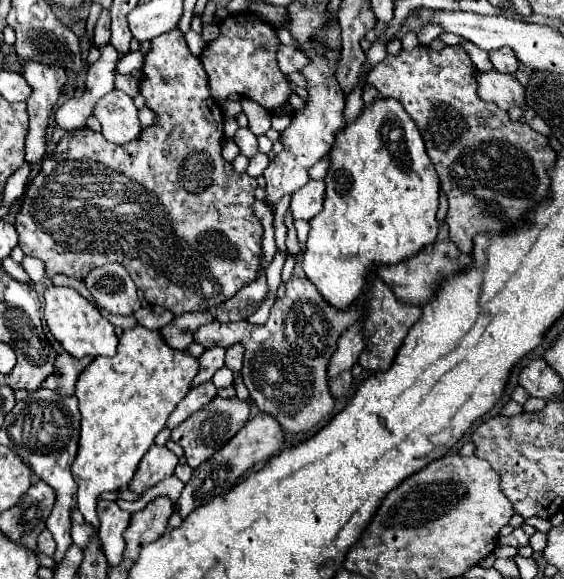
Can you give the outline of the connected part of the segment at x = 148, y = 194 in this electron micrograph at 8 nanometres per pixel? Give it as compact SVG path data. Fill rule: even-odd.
M168 31L150 43L150 51L144 57L142 67L144 79L140 81L140 93L146 97L146 107L152 109L158 117L156 123L148 129L144 129L136 141L130 141L126 145L112 145L104 139L102 133L94 133L92 129L82 129L76 133L66 133L48 159L42 161L40 173L32 179L32 183L26 189L24 203L20 207L18 219L16 219L16 231L18 231L18 245L22 251L30 257L38 257L46 265L46 275L52 277L56 273L66 273L76 279L84 279L92 269L102 267L106 263L122 263L130 277L134 279L136 287L144 291L146 301L152 305L160 305L174 315L182 315L188 311L206 311L214 307L214 283L230 283L230 281L244 281L244 271L260 271L262 269L262 221L254 215L252 203L254 203L254 191L258 187L256 179L246 173L236 173L232 165L222 157L222 139L224 139L224 113L220 105L210 97L208 93L208 75L202 69L202 63L198 57L194 57L182 37L180 31ZM170 61L180 61L180 73Z

